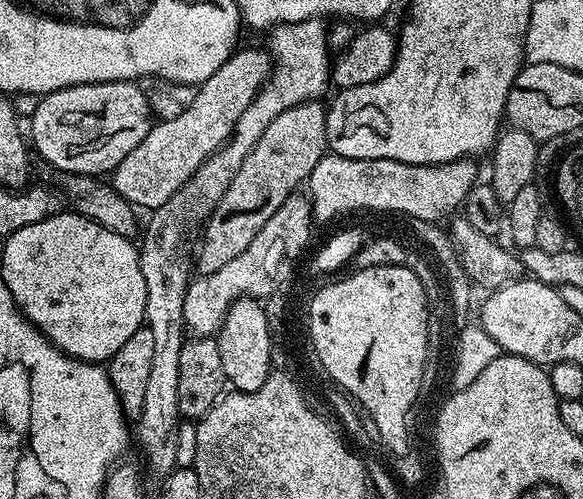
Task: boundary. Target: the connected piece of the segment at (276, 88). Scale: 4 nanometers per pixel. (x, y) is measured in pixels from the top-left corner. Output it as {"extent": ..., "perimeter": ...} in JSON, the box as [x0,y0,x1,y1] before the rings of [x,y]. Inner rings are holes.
{"extent":[135,17,331,479],"perimeter":[[[321,17],[275,25],[268,30],[267,37],[267,52],[271,58],[268,81],[261,86],[247,111],[239,115],[239,123],[235,123],[233,134],[224,147],[212,153],[197,168],[195,175],[191,175],[189,182],[175,191],[175,195],[171,195],[167,203],[163,203],[163,207],[152,210],[149,230],[146,231],[145,238],[143,233],[139,241],[141,270],[147,283],[144,328],[151,331],[155,355],[148,377],[143,411],[135,421],[135,437],[136,440],[137,437],[141,440],[145,461],[157,479],[168,477],[179,465],[179,422],[182,420],[179,411],[179,351],[187,340],[183,299],[191,280],[189,236],[195,231],[197,233],[199,226],[211,216],[214,206],[223,198],[228,184],[235,178],[243,159],[247,158],[263,135],[264,128],[288,108],[324,98],[325,88],[330,88],[331,85],[328,28]]]}

